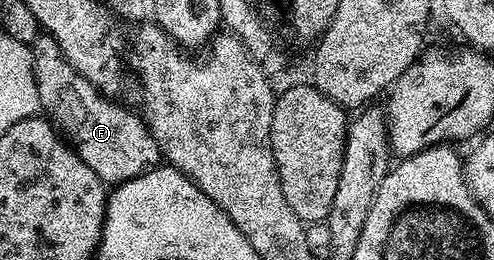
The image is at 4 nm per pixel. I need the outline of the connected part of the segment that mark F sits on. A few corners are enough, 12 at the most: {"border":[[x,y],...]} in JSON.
{"border":[[52,36],[30,46],[42,111],[108,186],[160,167],[142,115]]}

